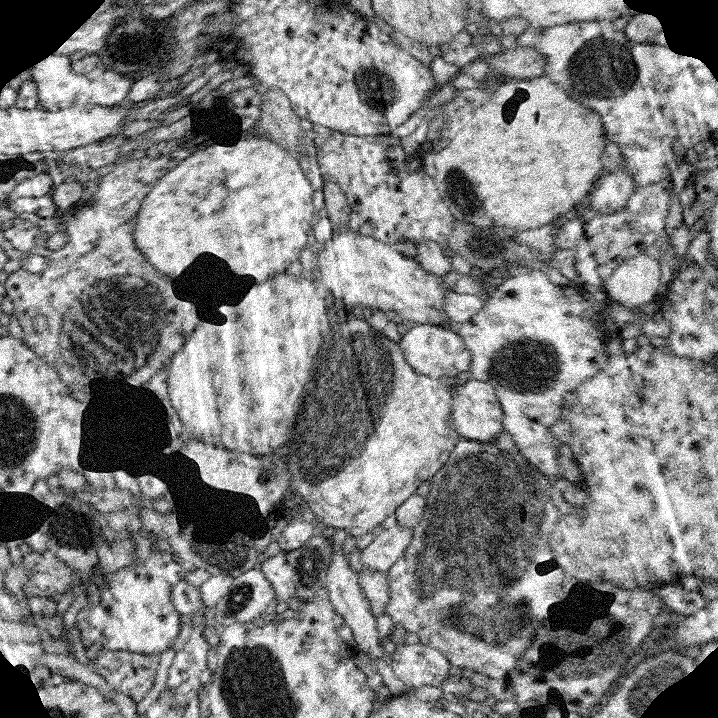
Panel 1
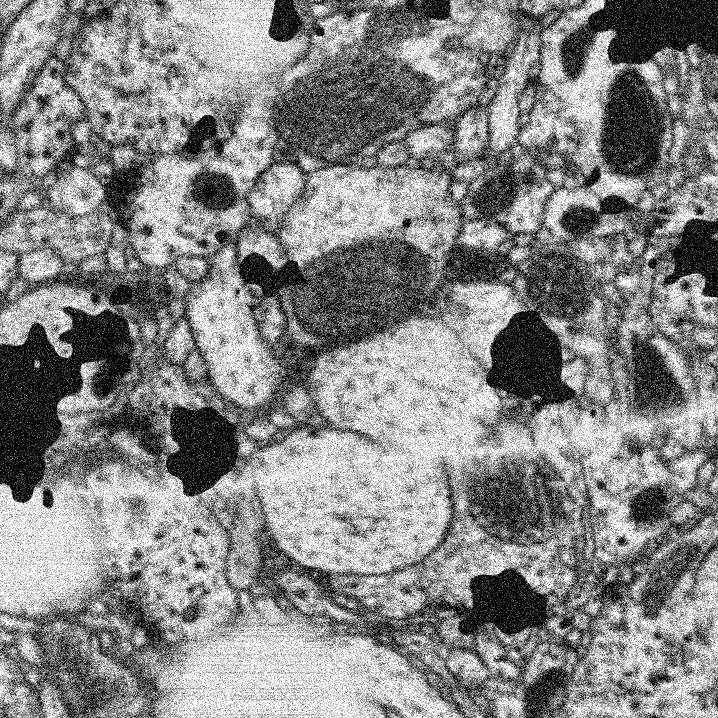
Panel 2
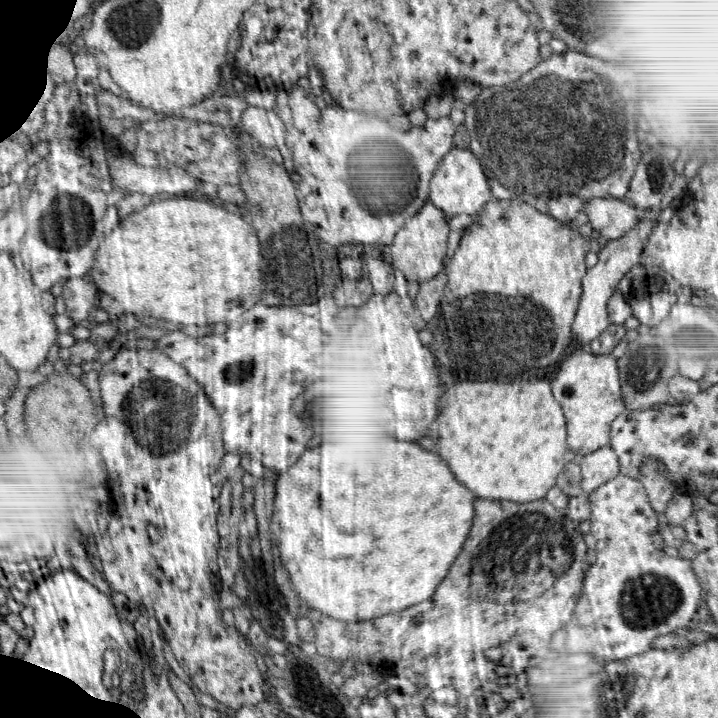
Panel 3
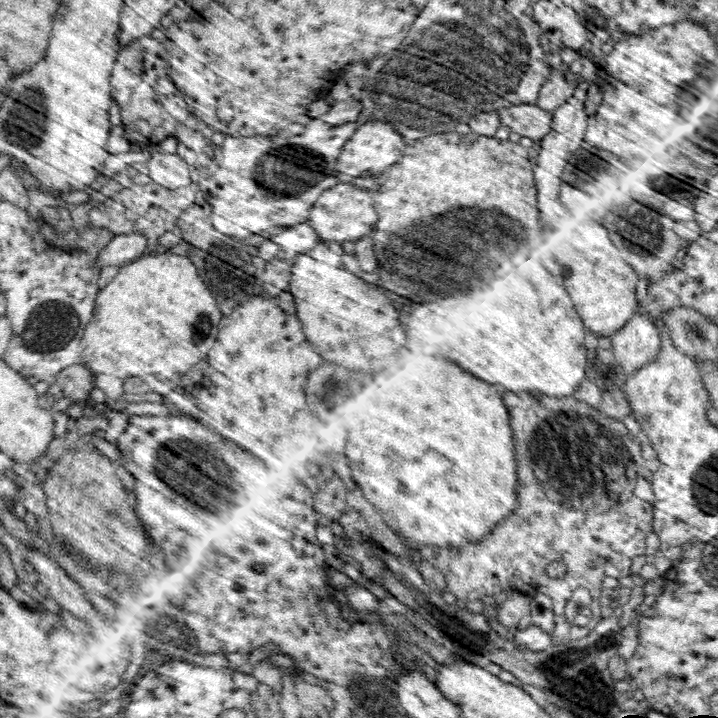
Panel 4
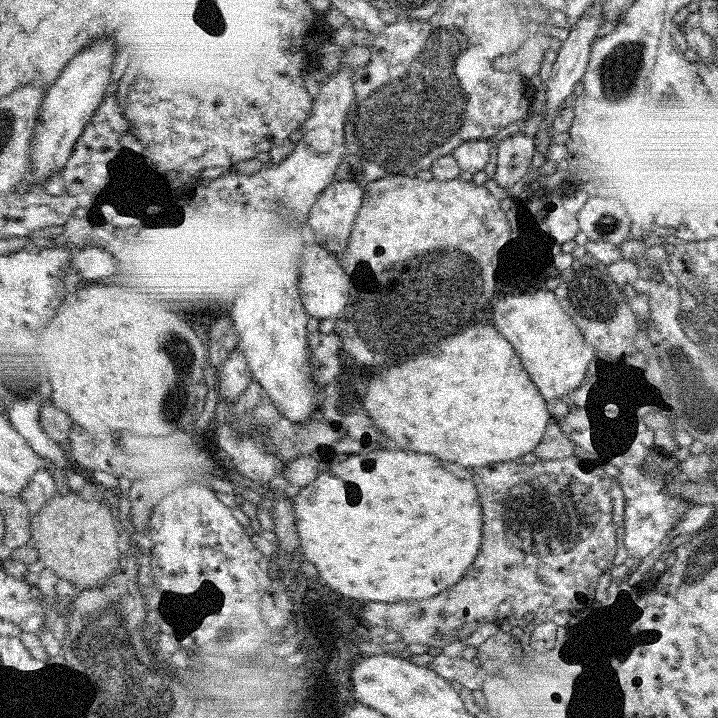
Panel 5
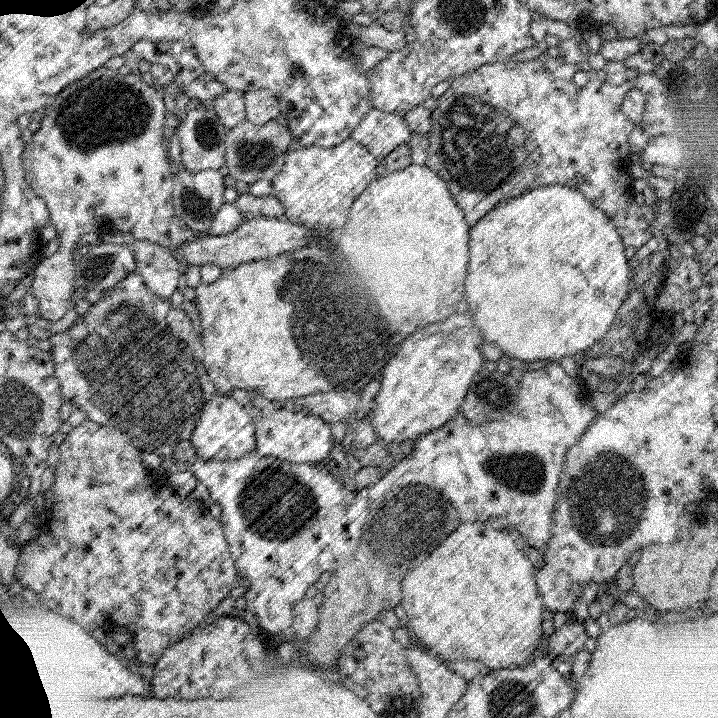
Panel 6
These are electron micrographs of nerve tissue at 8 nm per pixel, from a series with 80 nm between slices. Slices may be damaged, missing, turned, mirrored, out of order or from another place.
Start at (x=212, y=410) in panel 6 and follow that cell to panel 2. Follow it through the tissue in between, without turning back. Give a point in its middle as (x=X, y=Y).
(x=279, y=188)

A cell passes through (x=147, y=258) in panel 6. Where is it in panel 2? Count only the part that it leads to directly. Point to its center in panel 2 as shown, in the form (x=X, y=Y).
(x=426, y=143)

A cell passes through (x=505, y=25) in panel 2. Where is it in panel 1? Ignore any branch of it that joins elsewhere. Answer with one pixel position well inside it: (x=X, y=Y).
(x=421, y=666)

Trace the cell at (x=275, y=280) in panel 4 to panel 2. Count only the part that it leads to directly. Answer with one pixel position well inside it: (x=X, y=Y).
(x=179, y=344)

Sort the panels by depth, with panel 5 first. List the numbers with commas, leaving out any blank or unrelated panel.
5, 2, 1, 4, 3, 6

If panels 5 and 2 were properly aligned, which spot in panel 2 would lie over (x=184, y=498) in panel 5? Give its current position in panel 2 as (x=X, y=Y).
(x=114, y=476)

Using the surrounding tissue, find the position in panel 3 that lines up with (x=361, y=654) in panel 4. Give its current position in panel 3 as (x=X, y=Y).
(x=219, y=660)

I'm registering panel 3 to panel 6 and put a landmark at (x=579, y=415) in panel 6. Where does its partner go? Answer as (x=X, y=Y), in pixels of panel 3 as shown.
(x=232, y=446)

